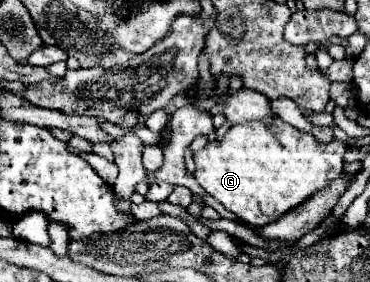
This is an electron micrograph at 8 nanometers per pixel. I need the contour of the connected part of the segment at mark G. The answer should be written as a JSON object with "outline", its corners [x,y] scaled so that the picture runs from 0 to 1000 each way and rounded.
{"outline":[[[741,418],[730,447],[708,433],[632,440],[600,496],[562,504],[524,546],[524,631],[611,745],[654,773],[659,794],[708,809],[865,674],[881,674],[924,617],[930,539],[930,504],[859,511],[843,475],[811,468],[757,418]]]}

